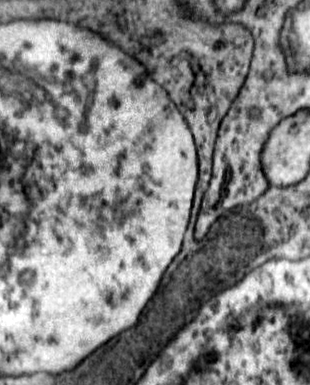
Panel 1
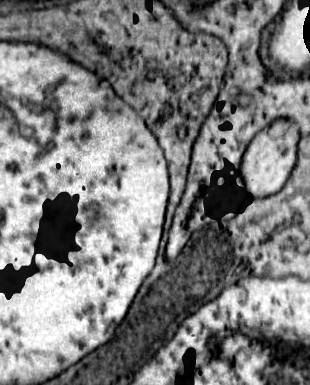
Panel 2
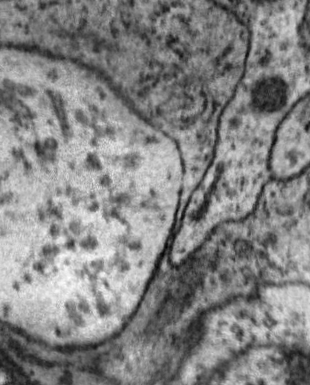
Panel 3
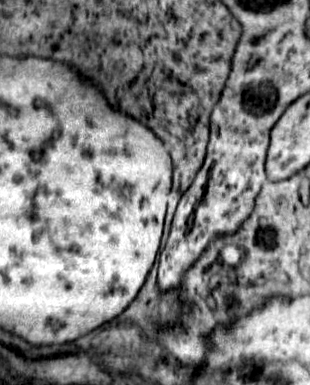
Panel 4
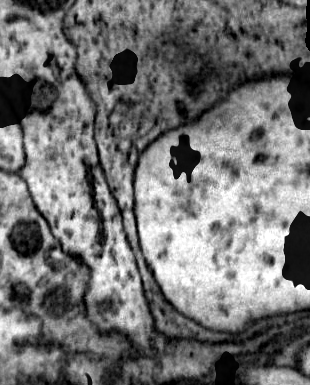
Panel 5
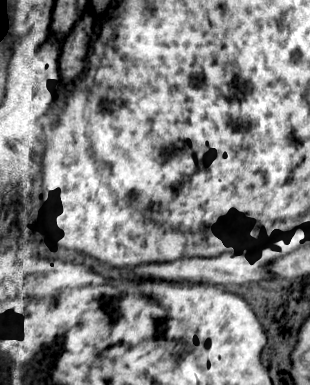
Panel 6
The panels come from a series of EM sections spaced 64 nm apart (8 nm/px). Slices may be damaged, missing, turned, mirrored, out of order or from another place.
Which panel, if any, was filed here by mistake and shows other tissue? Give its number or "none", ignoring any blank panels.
6

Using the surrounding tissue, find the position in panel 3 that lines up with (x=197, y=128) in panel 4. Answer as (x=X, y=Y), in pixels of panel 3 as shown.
(x=205, y=128)

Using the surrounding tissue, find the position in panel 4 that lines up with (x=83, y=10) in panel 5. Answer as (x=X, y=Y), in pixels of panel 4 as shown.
(x=215, y=12)

